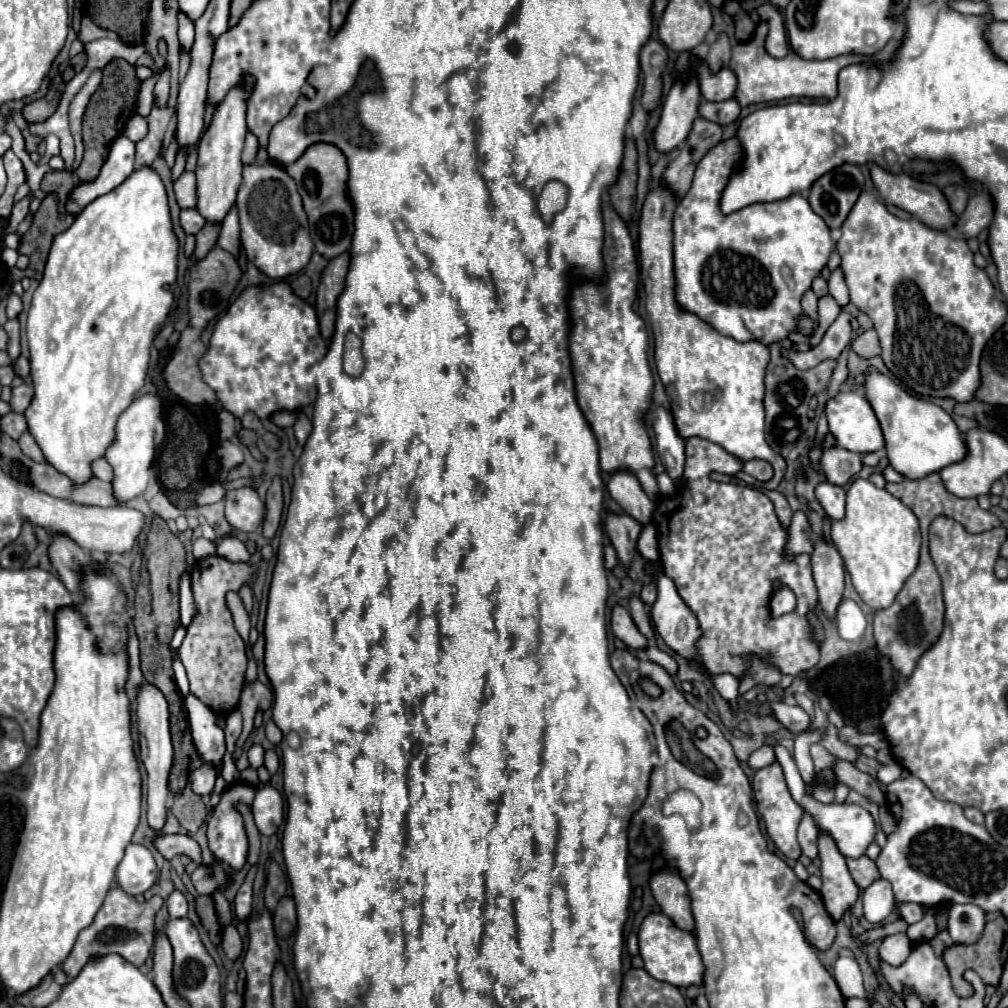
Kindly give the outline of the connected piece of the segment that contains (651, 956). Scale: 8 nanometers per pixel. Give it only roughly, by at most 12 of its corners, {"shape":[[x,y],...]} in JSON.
{"shape":[[664,913],[638,929],[644,969],[674,987],[702,985],[692,933]]}

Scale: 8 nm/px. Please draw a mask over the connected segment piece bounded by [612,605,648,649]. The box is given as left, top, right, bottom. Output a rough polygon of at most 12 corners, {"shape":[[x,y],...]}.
{"shape":[[612,609],[612,631],[630,649],[644,649],[648,639],[630,613]]}

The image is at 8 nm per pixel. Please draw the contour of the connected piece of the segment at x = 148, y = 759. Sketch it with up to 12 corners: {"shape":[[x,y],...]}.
{"shape":[[138,693],[140,759],[148,771],[148,823],[166,821],[172,739],[164,695]]}

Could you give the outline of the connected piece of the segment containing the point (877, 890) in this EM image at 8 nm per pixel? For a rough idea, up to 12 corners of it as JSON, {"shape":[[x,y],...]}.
{"shape":[[876,879],[864,889],[864,917],[884,921],[894,909],[892,887]]}

